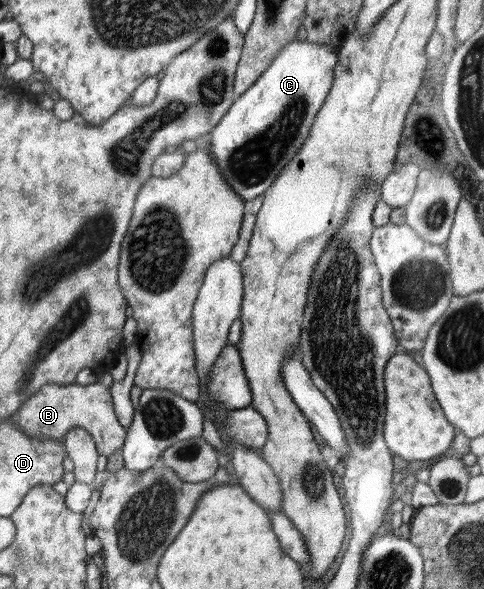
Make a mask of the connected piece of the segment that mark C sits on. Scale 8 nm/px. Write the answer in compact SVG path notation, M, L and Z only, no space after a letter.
M290 41L210 131L210 153L242 201L264 194L299 151L333 85L337 60L338 51L332 45Z

